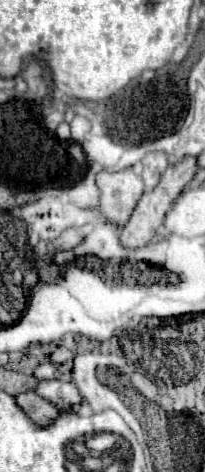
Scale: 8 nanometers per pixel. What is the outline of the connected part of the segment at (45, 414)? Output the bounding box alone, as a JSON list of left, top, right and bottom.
[16,392,62,426]

